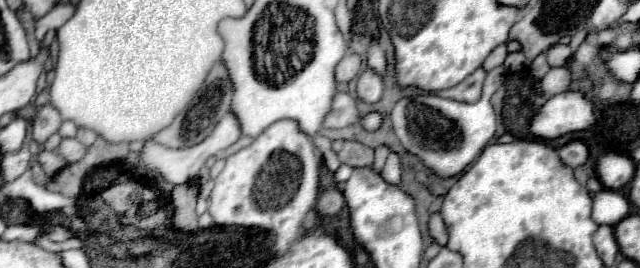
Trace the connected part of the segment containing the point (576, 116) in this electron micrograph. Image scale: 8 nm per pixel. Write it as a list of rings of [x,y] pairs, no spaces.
[[[569,90],[553,96],[531,120],[535,136],[553,140],[569,132],[589,130],[597,124],[595,102],[581,90]]]

